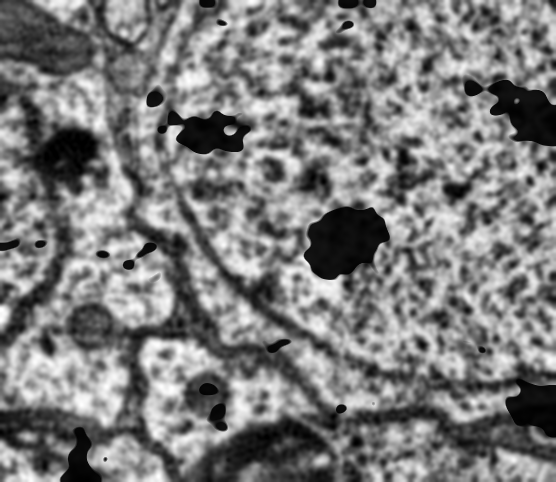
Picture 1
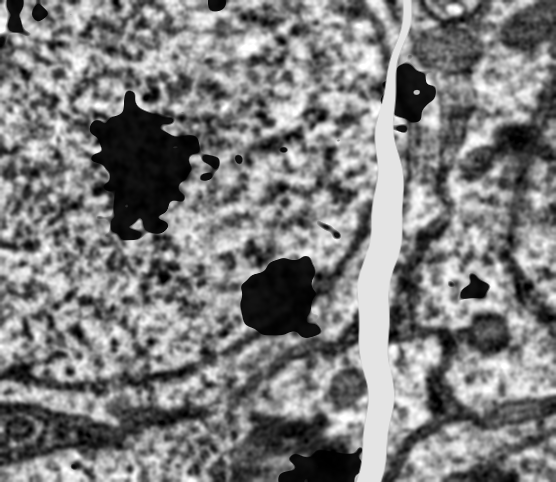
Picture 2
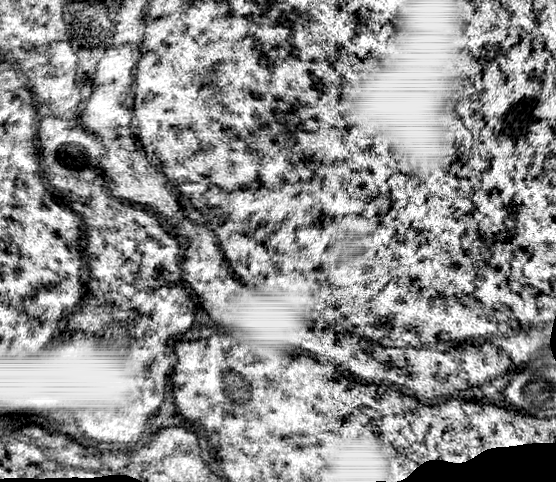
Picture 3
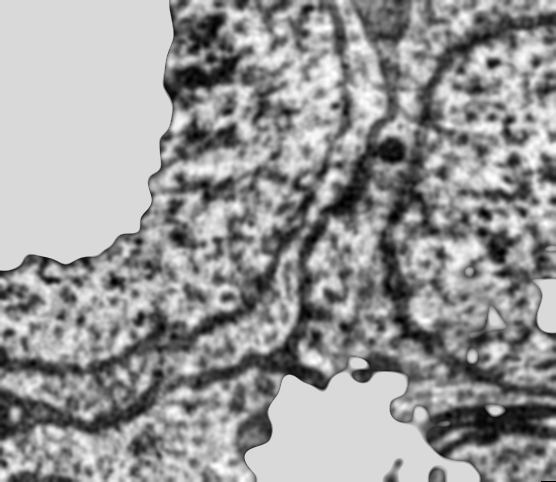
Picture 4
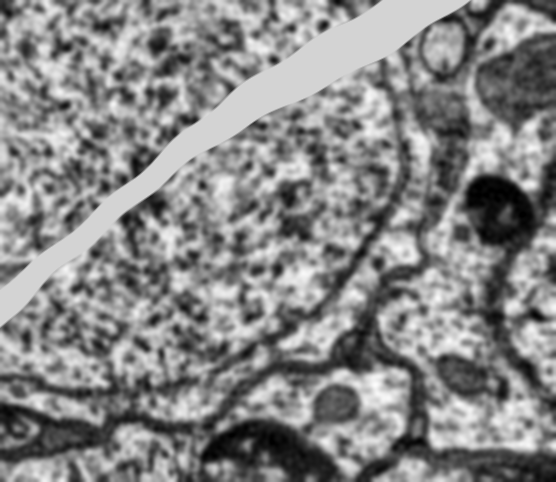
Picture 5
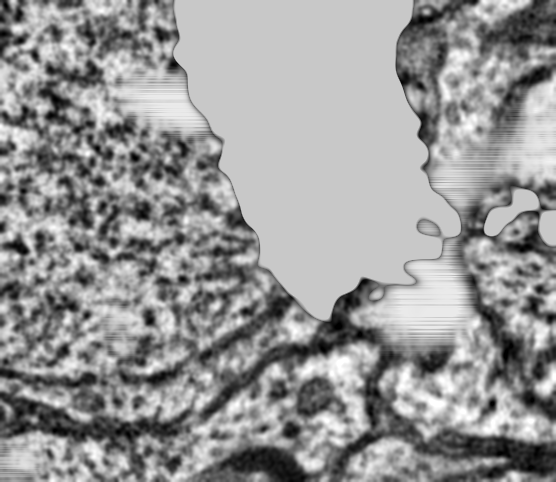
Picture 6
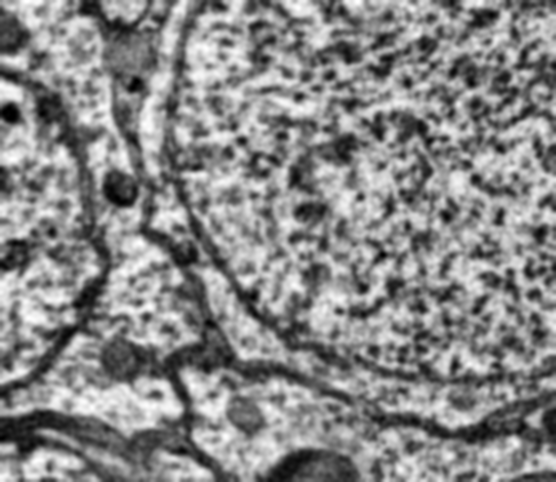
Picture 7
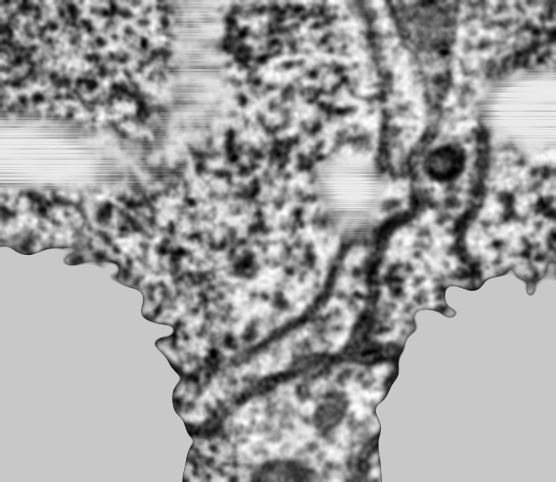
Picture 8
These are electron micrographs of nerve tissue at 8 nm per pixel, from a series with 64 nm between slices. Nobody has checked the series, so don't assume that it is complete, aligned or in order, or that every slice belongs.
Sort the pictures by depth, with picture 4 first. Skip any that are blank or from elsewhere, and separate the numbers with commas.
4, 3, 8, 7, 6, 2, 1, 5

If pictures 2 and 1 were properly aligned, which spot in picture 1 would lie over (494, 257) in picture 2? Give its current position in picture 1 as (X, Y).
(86, 253)

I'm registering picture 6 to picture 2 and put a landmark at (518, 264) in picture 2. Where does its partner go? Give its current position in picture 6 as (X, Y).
(477, 271)

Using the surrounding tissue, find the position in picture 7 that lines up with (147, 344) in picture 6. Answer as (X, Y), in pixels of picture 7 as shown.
(406, 344)

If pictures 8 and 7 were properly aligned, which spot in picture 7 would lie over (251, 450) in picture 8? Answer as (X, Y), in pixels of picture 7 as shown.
(345, 445)

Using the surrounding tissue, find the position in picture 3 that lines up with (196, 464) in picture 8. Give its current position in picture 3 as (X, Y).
(381, 414)

